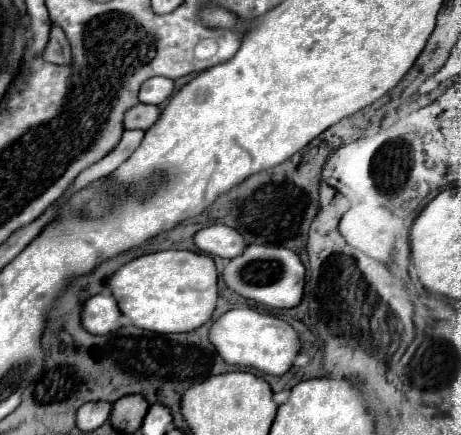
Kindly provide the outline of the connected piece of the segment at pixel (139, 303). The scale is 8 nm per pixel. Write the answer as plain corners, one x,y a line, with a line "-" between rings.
165,250
145,254
121,266
109,280
109,288
123,316
143,330
169,334
191,332
211,320
217,306
217,268
211,256
189,250

